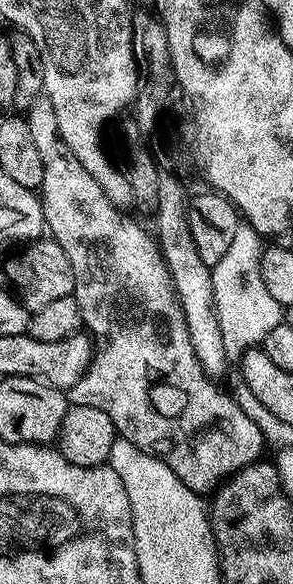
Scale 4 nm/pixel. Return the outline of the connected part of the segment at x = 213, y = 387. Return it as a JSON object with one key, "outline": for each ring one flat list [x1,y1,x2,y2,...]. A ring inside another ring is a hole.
{"outline":[[43,94,28,108,27,119,31,126,31,139,35,141,35,147,43,158,43,182,39,189,39,195,41,209,45,211,45,226,51,239,59,246,63,246,63,254,67,254,67,262,71,262,71,270,75,274,75,286,73,287,72,296,77,300,77,305,81,307,81,322,87,329,94,346,93,360,85,369,85,376,79,378,79,382,75,382,75,386,71,386,67,390,68,403,70,405,90,404,99,410,103,410,103,414,107,414,107,418,111,418,120,439,139,446,139,450,143,450,151,456,159,457,163,463,171,466,173,473,192,492,198,494,212,493,222,481,239,471,240,468,246,468,249,464,258,463,262,459,261,451,267,448,265,435,262,434,258,424,251,422,251,418,247,418,247,414,243,414,243,410,237,405,232,395,226,389,224,392,217,385,219,384,218,381,206,374,203,366,200,365,199,358,196,357,195,349,191,344,191,338,188,337,187,322,184,321,184,314,181,312,180,305,169,304,169,291,174,288,173,280,169,275,168,266,165,264,161,249,158,247,158,241,151,235,150,229,148,232,147,229,141,228,139,221,132,220,125,213,128,211,122,210,118,205,113,204,111,198,107,198,107,194,99,186,99,182,95,182,95,178,91,178,91,174,87,174,87,170,83,170,79,158,75,158,75,154,71,154,71,150,65,145,63,138,59,134,59,126,55,122,55,110,48,96]]}

